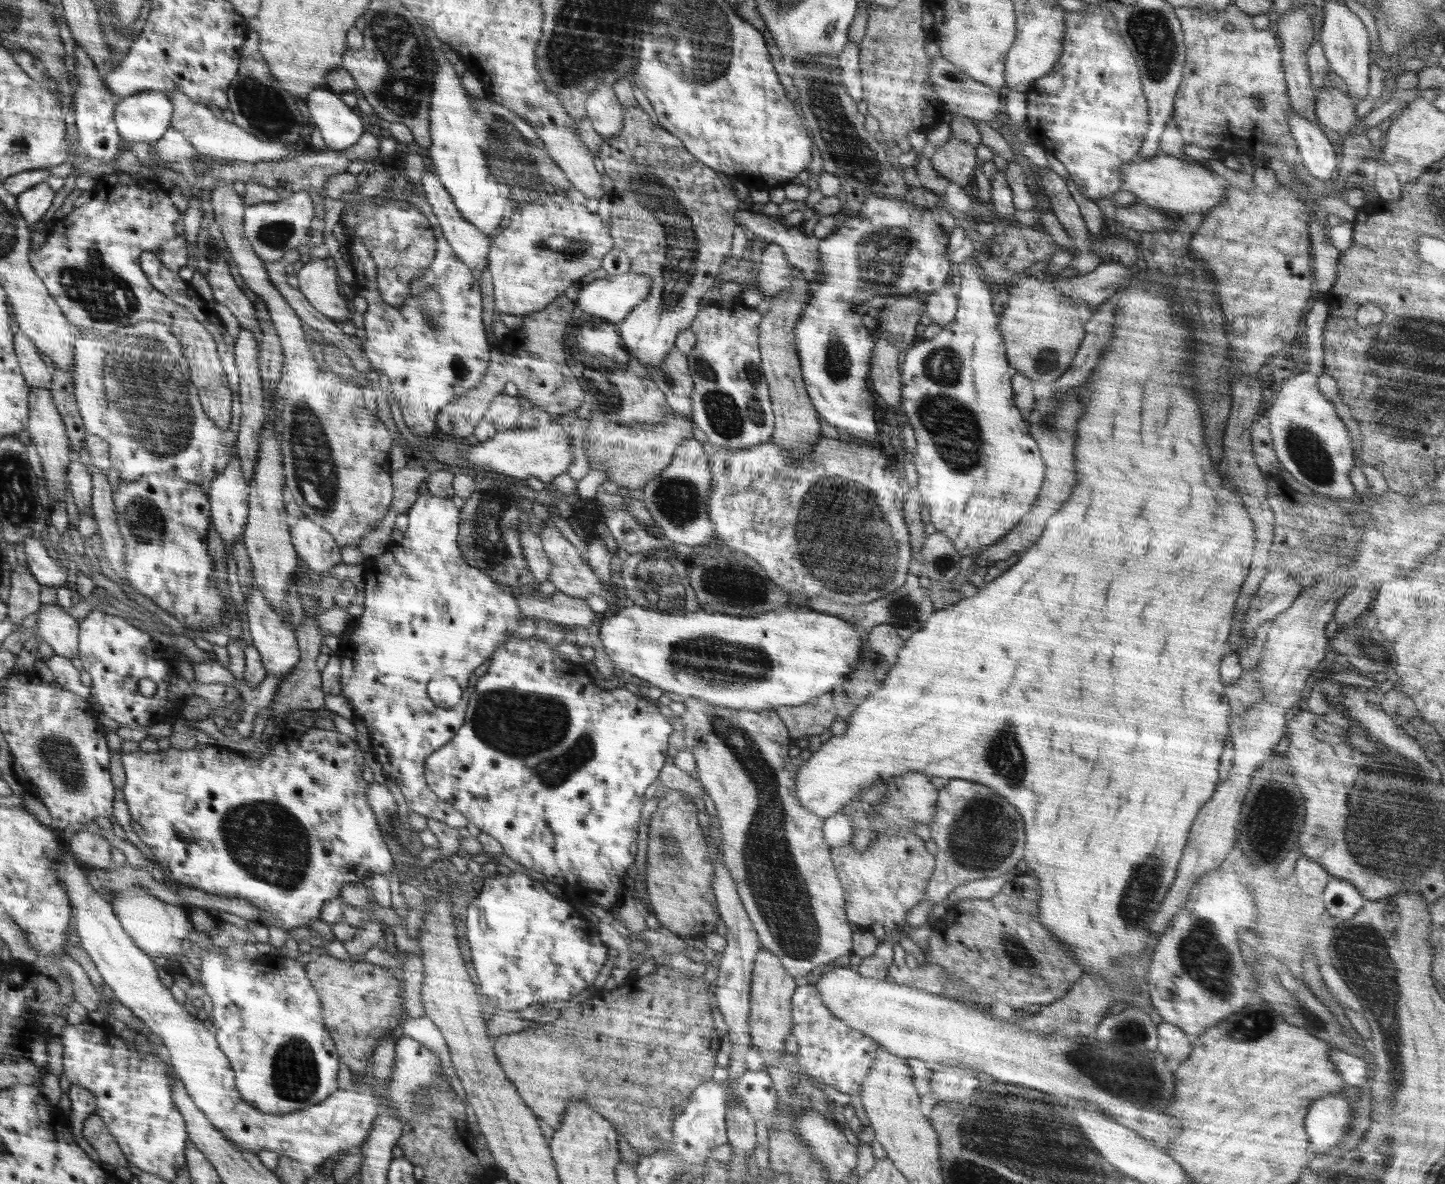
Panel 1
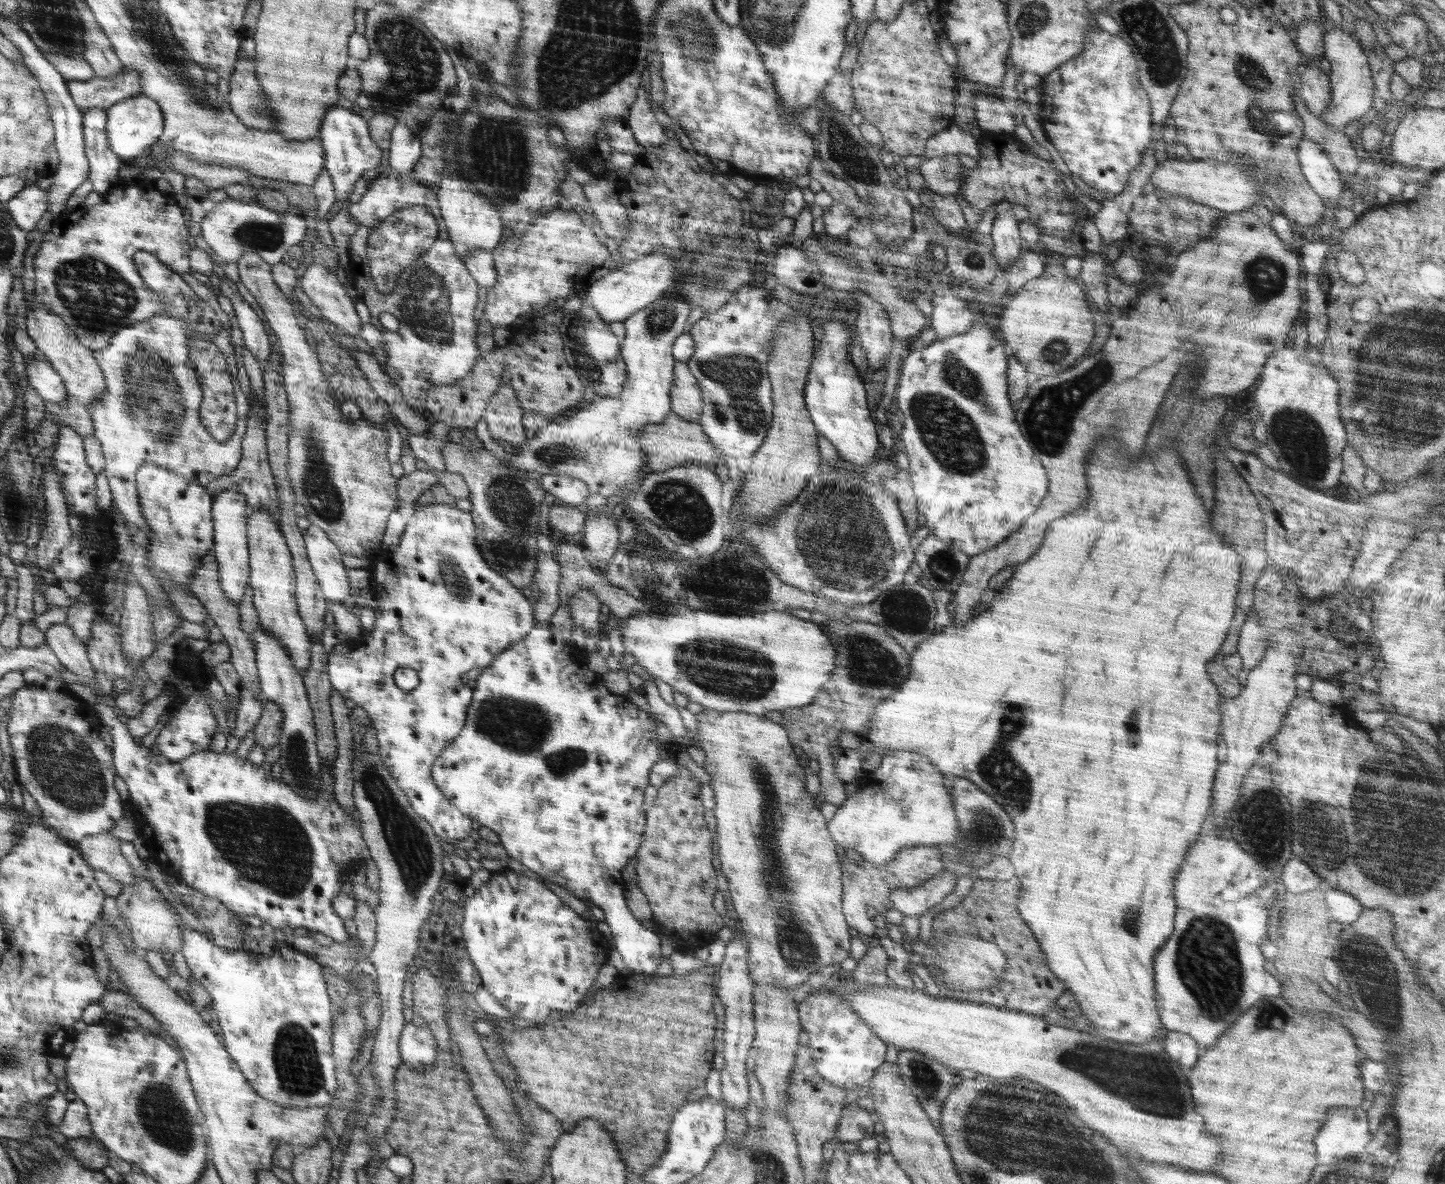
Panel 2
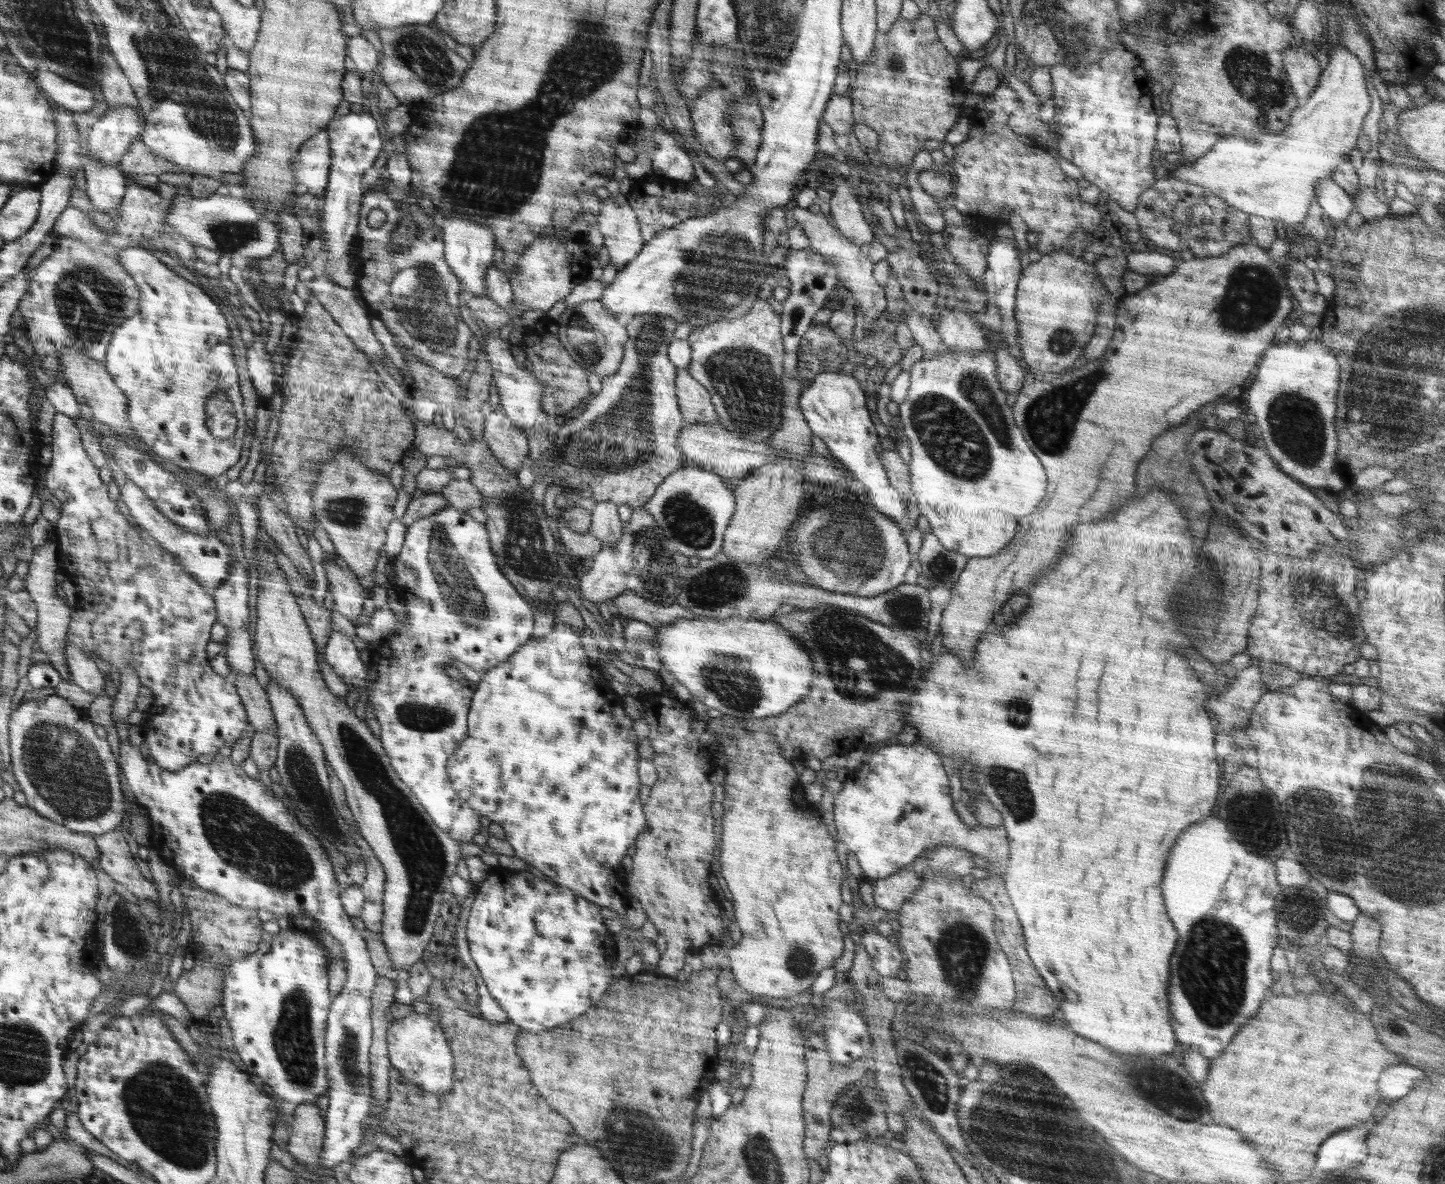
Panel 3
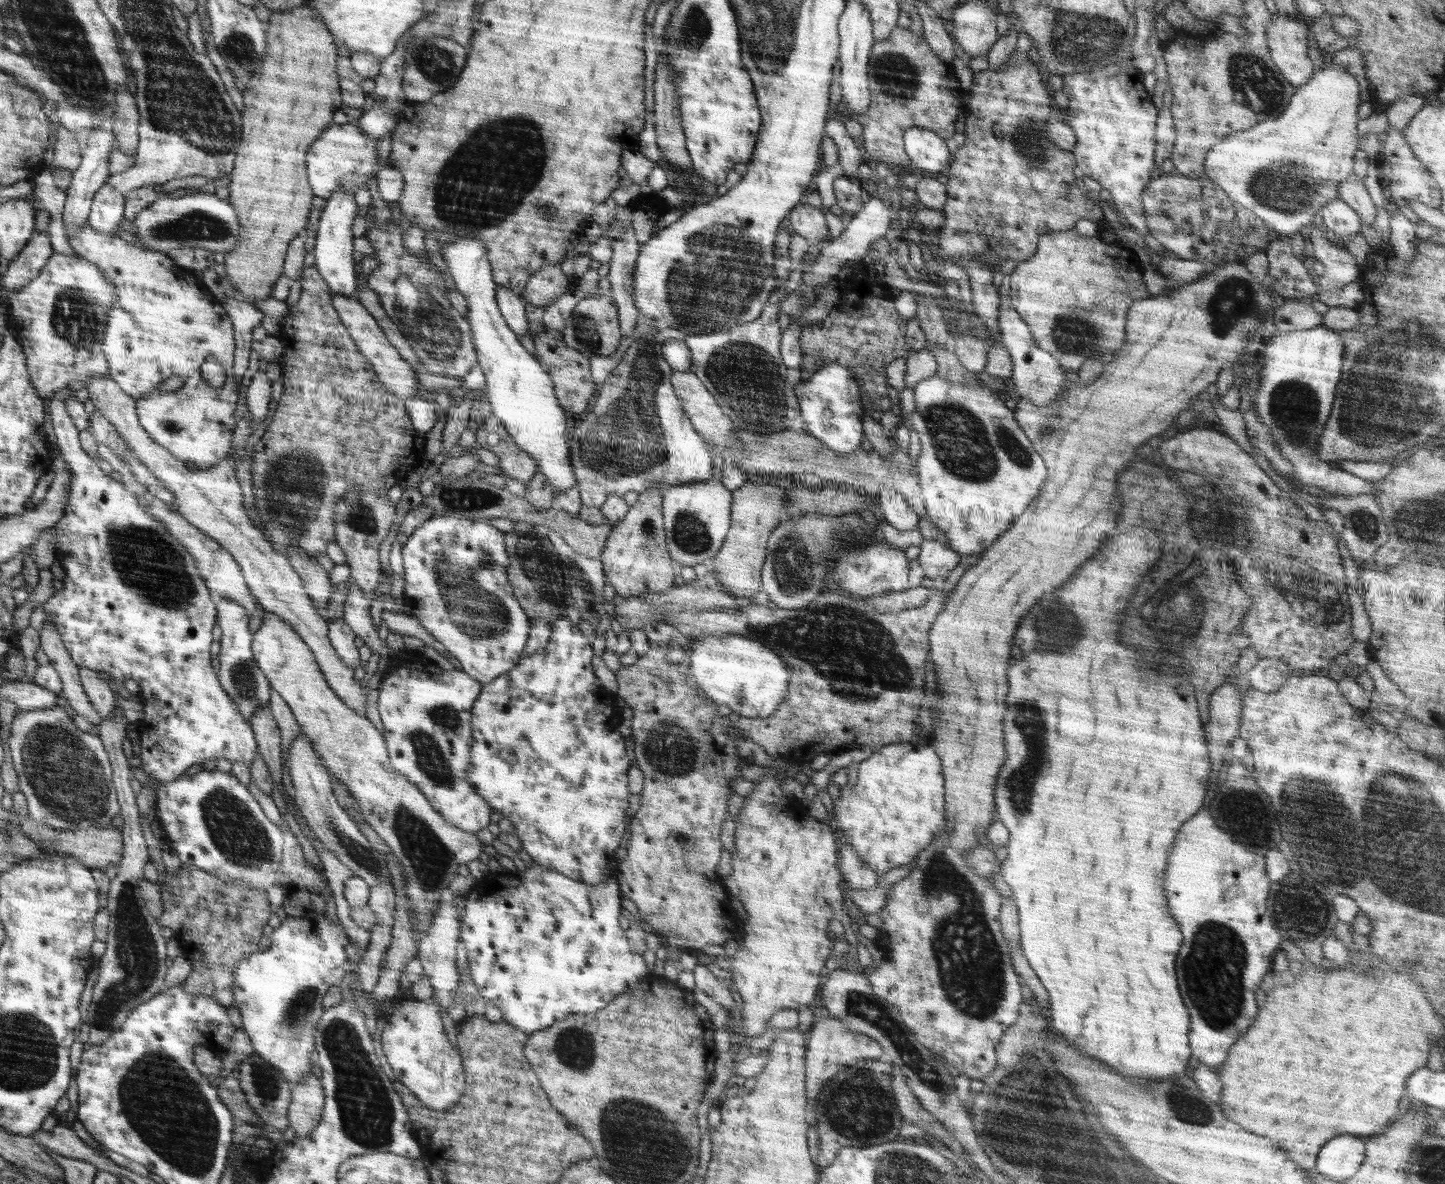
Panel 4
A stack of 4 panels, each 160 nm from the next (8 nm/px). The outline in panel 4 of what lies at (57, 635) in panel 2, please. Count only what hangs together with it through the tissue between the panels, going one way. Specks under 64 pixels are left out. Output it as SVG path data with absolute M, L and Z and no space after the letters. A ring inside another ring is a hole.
M80 667L79 677L93 708L102 719L111 717L114 712L114 692L110 690L108 682L98 678L96 671L88 668Z

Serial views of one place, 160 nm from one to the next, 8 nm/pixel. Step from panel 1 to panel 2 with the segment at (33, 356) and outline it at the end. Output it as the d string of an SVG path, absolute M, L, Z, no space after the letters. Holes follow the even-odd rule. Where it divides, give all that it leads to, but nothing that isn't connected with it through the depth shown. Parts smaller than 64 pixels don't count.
M32 355L24 356L25 370L29 385L36 390L44 401L58 404L68 402L68 394L62 377L47 361L38 361Z

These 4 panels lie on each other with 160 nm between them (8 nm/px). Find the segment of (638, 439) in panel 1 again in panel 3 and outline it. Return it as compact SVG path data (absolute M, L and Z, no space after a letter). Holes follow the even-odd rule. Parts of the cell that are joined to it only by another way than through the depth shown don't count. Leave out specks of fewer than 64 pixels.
M719 422L698 423L695 425L686 424L680 430L680 436L677 437L677 447L682 451L685 464L695 464L696 467L716 473L725 481L741 480L746 478L755 468L772 462L779 453L779 450L774 450L769 445L769 440L770 438L765 438L760 442L744 440L742 437L726 431Z

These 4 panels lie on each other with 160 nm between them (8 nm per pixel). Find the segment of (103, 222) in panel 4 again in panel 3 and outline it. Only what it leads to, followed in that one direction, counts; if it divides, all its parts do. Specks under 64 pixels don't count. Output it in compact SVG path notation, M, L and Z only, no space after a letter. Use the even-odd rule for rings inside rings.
M85 156L84 174L86 193L91 203L101 213L113 215L128 186L126 175L119 166L96 164L90 156Z

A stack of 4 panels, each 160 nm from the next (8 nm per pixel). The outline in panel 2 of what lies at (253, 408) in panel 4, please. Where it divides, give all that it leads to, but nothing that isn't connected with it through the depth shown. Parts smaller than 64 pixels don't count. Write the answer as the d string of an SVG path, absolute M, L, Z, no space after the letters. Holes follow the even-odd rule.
M224 276L220 282L220 295L226 296L234 306L240 330L243 332L243 339L246 348L254 355L254 358L261 364L261 370L268 362L271 345L262 321L250 304L239 294L237 284L231 282Z

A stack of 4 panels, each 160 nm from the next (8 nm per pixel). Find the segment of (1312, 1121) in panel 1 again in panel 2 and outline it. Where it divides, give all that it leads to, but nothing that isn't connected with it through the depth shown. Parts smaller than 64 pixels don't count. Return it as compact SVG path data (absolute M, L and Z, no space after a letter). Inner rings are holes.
M1330 1108L1326 1116L1326 1124L1322 1124L1314 1138L1318 1164L1334 1164L1342 1156L1360 1154L1371 1143L1364 1109Z

